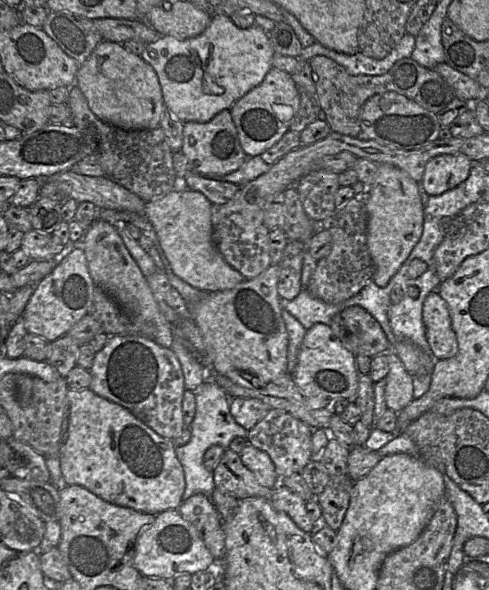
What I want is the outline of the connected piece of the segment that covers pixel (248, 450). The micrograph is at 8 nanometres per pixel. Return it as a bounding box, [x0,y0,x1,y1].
[240,441,280,489]

